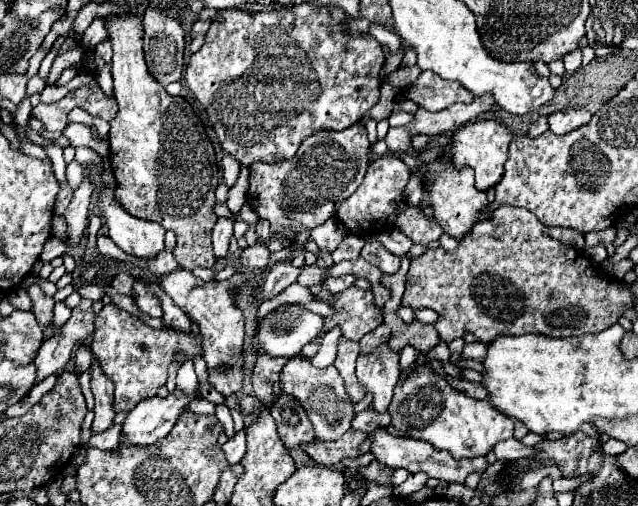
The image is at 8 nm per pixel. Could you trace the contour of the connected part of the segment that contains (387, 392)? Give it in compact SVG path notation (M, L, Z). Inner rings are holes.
M388 343L370 353L360 353L356 361L356 375L360 385L374 395L372 409L386 411L392 401L392 389L400 377L400 351L388 349Z

